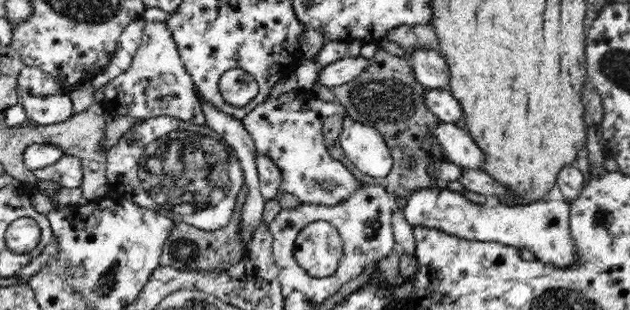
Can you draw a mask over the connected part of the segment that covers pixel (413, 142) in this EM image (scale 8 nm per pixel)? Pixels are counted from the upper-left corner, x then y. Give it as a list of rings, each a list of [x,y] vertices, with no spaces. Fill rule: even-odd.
[[[379,47],[365,71],[333,89],[337,95],[336,102],[346,107],[344,115],[377,128],[392,153],[391,172],[385,177],[363,175],[363,179],[359,179],[361,184],[382,186],[389,194],[401,199],[415,191],[437,187],[439,180],[430,175],[429,166],[447,159],[431,131],[441,121],[425,105],[425,90],[426,87],[415,79],[405,57],[391,55]]]

